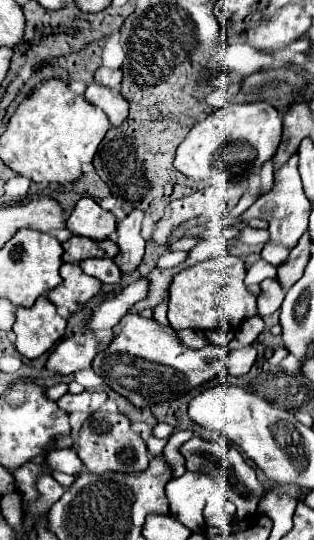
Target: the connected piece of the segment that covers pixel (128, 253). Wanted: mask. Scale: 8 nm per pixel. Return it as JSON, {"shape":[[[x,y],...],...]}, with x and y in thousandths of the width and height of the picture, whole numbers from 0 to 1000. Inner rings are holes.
{"shape":[[[420,391],[376,417],[376,457],[382,457],[382,469],[363,476],[363,487],[382,494],[389,513],[420,506],[427,498],[439,498],[439,491],[452,487],[459,461],[465,461],[465,446],[446,435],[452,406],[459,406],[452,391]]]}

